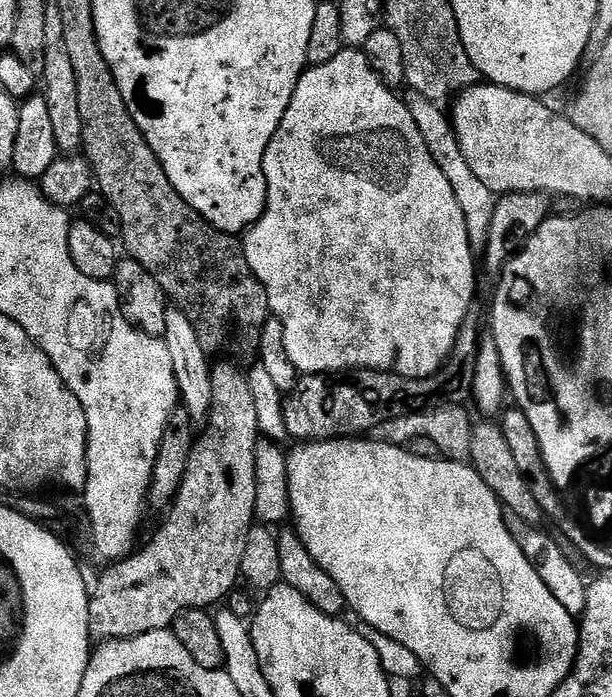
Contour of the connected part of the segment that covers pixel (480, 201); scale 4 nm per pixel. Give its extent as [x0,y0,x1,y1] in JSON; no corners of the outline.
[402,90,497,246]

